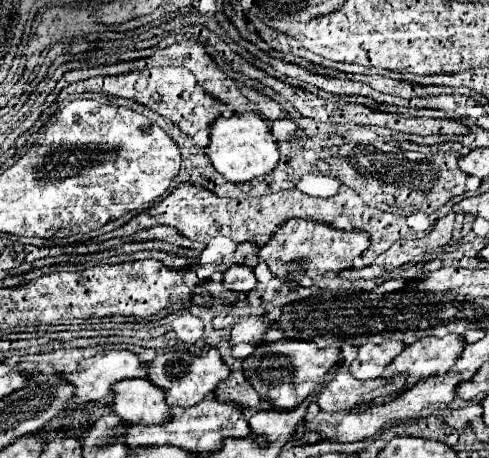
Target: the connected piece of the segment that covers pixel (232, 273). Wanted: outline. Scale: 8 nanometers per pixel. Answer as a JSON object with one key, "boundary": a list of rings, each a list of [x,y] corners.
{"boundary":[[[231,265],[223,273],[223,287],[231,291],[251,291],[255,287],[257,279],[253,275],[253,269],[247,265]]]}

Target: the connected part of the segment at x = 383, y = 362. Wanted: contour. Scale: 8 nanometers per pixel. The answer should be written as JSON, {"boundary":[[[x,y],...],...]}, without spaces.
{"boundary":[[[385,341],[383,345],[361,345],[357,359],[351,363],[349,371],[357,379],[375,379],[381,377],[383,367],[387,367],[395,355],[405,349],[403,341]]]}

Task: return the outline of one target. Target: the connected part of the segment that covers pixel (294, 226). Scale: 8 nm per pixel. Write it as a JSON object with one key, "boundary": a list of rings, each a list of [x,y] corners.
{"boundary":[[[293,217],[287,225],[279,227],[277,233],[271,235],[271,241],[261,247],[259,259],[267,263],[271,273],[281,281],[299,283],[303,277],[315,279],[327,271],[343,271],[353,265],[353,259],[359,257],[369,247],[369,235],[359,231],[341,231],[321,221],[307,221]]]}

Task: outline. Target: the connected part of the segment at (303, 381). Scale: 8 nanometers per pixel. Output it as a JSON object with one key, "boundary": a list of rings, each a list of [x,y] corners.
{"boundary":[[[281,339],[273,343],[261,343],[255,353],[243,361],[243,373],[253,383],[263,401],[295,401],[293,407],[297,407],[299,401],[305,401],[319,385],[327,381],[327,373],[331,373],[339,359],[339,345],[329,345],[321,349],[313,341]]]}

